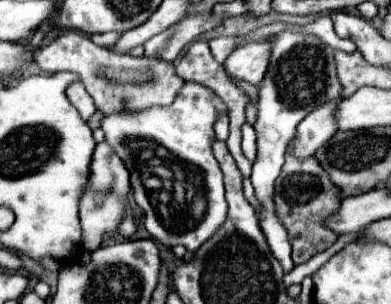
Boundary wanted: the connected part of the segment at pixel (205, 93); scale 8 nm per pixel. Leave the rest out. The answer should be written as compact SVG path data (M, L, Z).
M186 81L178 91L174 103L168 107L150 107L144 111L120 111L102 117L100 129L104 131L106 143L116 151L116 155L128 167L134 199L142 207L146 215L144 225L156 241L164 245L194 245L196 251L226 221L228 205L224 199L222 169L212 153L212 143L216 137L214 123L220 117L220 113L226 111L228 111L226 103L212 89L194 81Z

